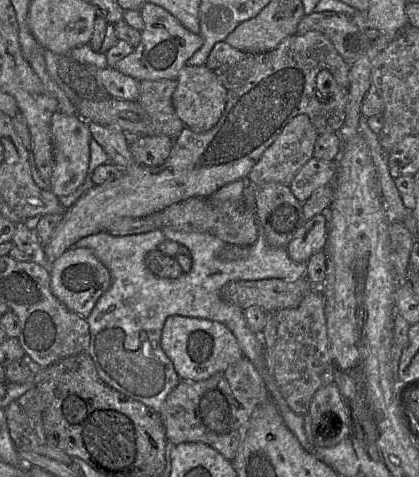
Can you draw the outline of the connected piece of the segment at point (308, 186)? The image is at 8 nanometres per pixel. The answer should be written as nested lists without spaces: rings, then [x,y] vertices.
[[[312,157],[297,172],[289,187],[296,199],[304,203],[319,188],[331,184],[336,172],[337,161],[322,161]]]

